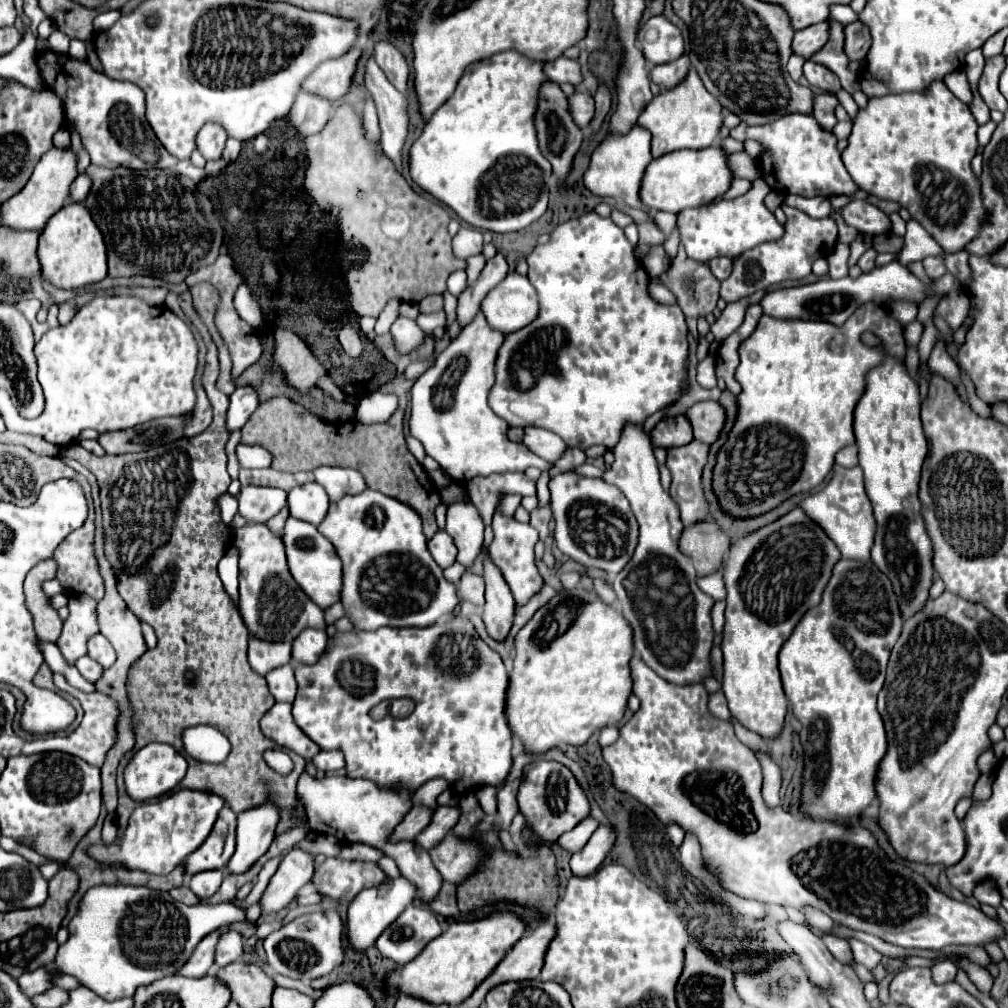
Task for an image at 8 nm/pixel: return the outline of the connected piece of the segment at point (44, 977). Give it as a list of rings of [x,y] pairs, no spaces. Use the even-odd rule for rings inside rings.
[[[38,968],[34,972],[26,972],[24,976],[18,978],[18,986],[28,998],[32,998],[32,996],[36,996],[36,994],[40,994],[52,986],[50,984],[50,970]]]

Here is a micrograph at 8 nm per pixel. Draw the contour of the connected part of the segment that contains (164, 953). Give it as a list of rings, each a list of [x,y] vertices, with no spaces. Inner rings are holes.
[[[98,884],[82,896],[68,924],[70,938],[58,948],[56,968],[72,974],[104,1000],[126,998],[140,984],[174,976],[188,962],[202,936],[242,920],[246,920],[244,912],[228,902],[188,906],[176,902],[168,892],[146,886]]]

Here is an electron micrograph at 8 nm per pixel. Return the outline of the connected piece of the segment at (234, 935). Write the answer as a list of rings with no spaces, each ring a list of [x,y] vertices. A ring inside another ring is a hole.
[[[234,930],[224,932],[222,938],[220,938],[220,942],[218,942],[218,948],[216,948],[216,960],[214,960],[214,964],[220,968],[220,966],[232,964],[238,958],[242,958],[242,954],[244,954],[242,944],[244,944],[244,936],[240,932],[234,932]]]

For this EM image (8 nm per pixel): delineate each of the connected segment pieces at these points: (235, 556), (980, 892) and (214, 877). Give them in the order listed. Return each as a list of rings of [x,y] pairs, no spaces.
[[[230,547],[218,563],[218,574],[228,594],[232,594],[232,600],[239,604],[239,550]]]
[[[986,880],[986,882],[982,882],[982,884],[978,884],[974,888],[974,898],[980,904],[990,904],[994,908],[998,908],[1000,906],[1000,900],[1002,900],[1000,894],[998,894],[998,890],[996,890],[996,886],[990,880]]]
[[[204,870],[190,878],[190,890],[200,898],[210,898],[222,884],[222,872],[220,870]]]

